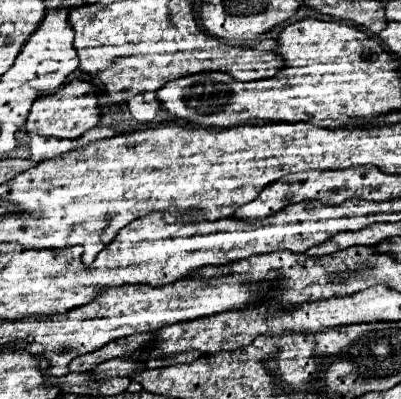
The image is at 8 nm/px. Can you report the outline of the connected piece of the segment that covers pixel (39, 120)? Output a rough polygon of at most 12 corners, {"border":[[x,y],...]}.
{"border":[[72,80],[30,110],[26,128],[76,140],[100,122],[96,88]]}

